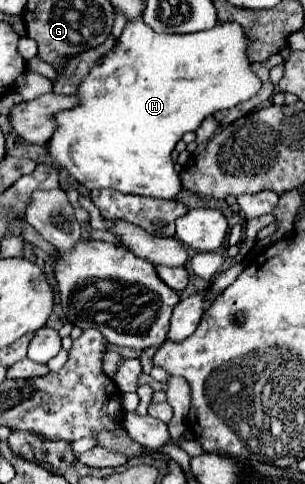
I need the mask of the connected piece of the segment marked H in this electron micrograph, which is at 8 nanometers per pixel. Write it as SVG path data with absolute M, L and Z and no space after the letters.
M143 16L129 20L109 54L101 56L79 82L75 94L79 106L55 114L57 126L47 142L51 162L87 190L113 188L125 194L175 198L181 180L173 170L171 152L181 136L197 130L207 116L249 100L261 88L249 68L245 48L247 36L235 22L195 34L159 34L143 22Z

